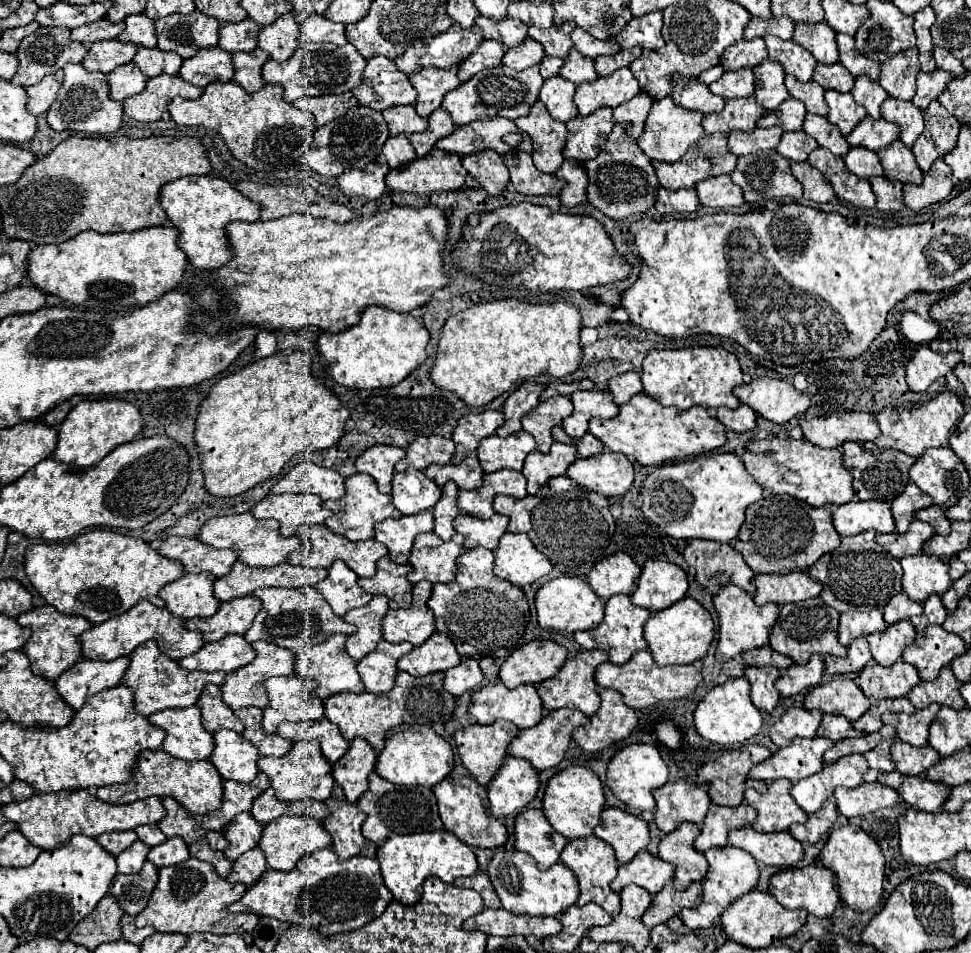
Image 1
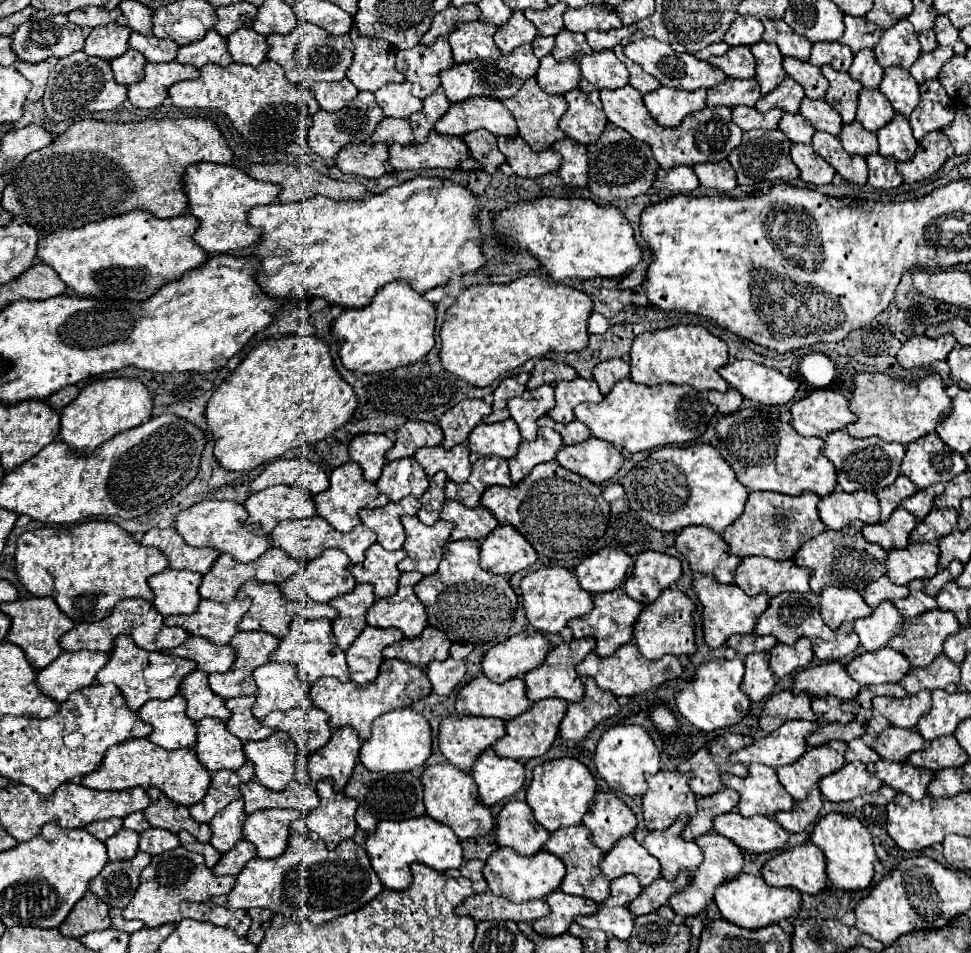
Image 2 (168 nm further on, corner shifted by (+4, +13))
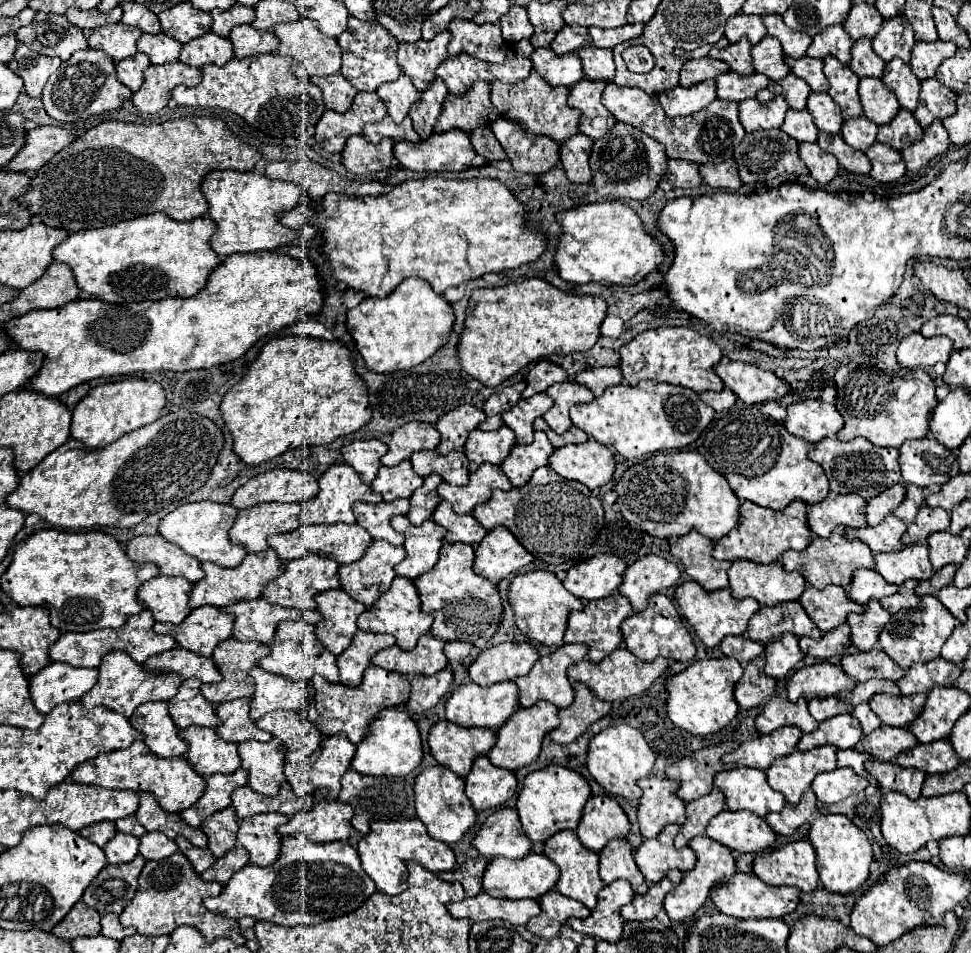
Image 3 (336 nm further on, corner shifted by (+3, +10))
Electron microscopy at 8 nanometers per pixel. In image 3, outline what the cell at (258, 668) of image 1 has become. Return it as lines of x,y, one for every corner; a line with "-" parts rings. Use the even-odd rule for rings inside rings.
229,637
223,641
215,651
213,659
217,667
221,669
223,681
219,683
207,683
201,685
201,693
209,703
219,705
223,701
233,701
239,697
253,697
253,679
249,675
249,669
257,667
257,661
265,657
271,651
269,645
257,643
257,641
239,641
235,637

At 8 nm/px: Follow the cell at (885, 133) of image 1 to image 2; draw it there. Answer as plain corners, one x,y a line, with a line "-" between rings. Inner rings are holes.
862,88
856,120
864,128
876,132
884,124
888,124
892,116
894,116
894,108
878,88

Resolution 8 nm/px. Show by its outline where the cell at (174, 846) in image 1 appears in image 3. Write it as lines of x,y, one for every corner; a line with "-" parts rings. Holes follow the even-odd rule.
155,831
155,833
145,833
141,837
141,845
139,845
139,853
151,861
151,859
163,859
169,857
177,851
177,843
167,839
163,833

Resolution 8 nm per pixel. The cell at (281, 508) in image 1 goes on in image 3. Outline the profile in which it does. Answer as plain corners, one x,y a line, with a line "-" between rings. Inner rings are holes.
259,503
241,509
235,525
229,529
233,543
241,543
249,553
265,551
267,537
275,533
289,533
299,527
299,503

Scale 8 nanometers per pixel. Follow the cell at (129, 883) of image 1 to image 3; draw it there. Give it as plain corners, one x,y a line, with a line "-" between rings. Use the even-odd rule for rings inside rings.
137,855
127,865
107,865
87,887
83,901
101,913
121,915
137,891
137,877
145,863
143,855

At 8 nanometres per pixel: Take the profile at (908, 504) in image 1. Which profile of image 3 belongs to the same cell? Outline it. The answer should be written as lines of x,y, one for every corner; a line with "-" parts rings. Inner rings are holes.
899,483
899,485
895,485
895,487
883,491
883,493
877,495
875,499
871,499
871,501
867,503
867,523
869,523
871,527
879,525
889,513
893,513
893,509
895,509
899,503
903,503
905,493
907,493
905,485

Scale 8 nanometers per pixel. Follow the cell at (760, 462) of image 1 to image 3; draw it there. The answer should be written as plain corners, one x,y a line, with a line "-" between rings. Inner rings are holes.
739,401
735,407
731,407
731,411
723,413
717,419
717,423
713,421
705,431
703,447
705,447
707,463
729,481
731,489
735,491
735,495
739,499
749,499
761,507
779,511
779,509
785,509
795,499
801,499
801,501
813,505
813,503
823,501
829,495
829,479
827,479
823,467
807,457
815,445
791,435
783,427
783,423
771,419
755,405
745,405

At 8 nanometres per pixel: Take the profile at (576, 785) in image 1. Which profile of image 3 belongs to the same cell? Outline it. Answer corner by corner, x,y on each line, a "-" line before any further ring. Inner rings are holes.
549,765
545,769
529,773
517,797
517,813
527,837
531,841
545,843
561,829
577,829
579,817
589,797
591,797
589,781
573,769
561,765

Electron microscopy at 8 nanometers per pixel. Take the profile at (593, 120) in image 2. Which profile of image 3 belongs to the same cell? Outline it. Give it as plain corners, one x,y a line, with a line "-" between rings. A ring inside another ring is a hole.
581,79
569,91
569,107
581,111
579,131
591,139
603,137
615,125
615,117
601,105
601,93
605,83
591,83

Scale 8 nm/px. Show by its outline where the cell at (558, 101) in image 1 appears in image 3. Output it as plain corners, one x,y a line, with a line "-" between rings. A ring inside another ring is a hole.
535,49
531,55
533,69
543,75
551,87
571,87
583,79
581,59
577,53
555,55
551,49

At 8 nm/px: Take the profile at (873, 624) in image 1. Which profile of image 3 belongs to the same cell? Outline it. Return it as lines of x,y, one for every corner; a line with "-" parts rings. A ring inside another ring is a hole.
807,585
803,595
799,597
799,603
823,633
843,625
849,613
865,613
865,607
847,599
845,589
839,585
831,585
825,589

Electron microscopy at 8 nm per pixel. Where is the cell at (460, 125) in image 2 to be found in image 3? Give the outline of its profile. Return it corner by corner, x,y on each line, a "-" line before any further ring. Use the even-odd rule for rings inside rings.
477,83
467,95
455,97
449,95
443,103
443,113
435,125
435,133
445,133
451,129
461,129
471,133
481,125
491,125
499,119
499,111
495,111
491,103
491,85

